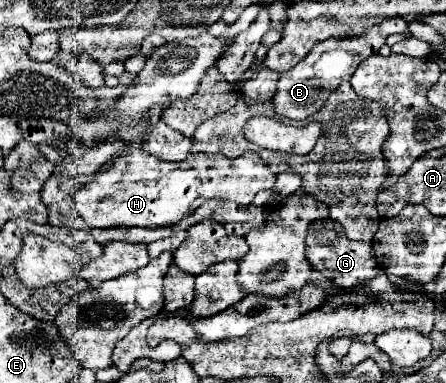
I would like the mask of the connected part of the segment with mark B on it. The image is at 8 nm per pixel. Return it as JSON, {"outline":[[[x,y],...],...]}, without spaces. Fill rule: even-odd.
{"outline":[[[403,17],[387,19],[379,25],[375,25],[375,29],[369,29],[367,33],[363,33],[361,37],[343,37],[343,39],[331,37],[323,43],[317,43],[311,49],[311,53],[301,63],[297,63],[297,67],[293,67],[291,71],[281,75],[281,79],[277,83],[277,93],[273,97],[275,113],[281,117],[287,117],[287,119],[295,119],[295,121],[307,119],[309,115],[313,115],[315,111],[319,111],[325,105],[331,91],[335,91],[343,81],[351,79],[351,73],[355,73],[355,69],[359,67],[361,61],[371,57],[371,53],[377,53],[381,49],[381,45],[385,45],[387,37],[395,35],[395,33],[407,33],[407,21]],[[355,39],[361,39],[359,47],[357,47],[359,41],[355,41]]]}

